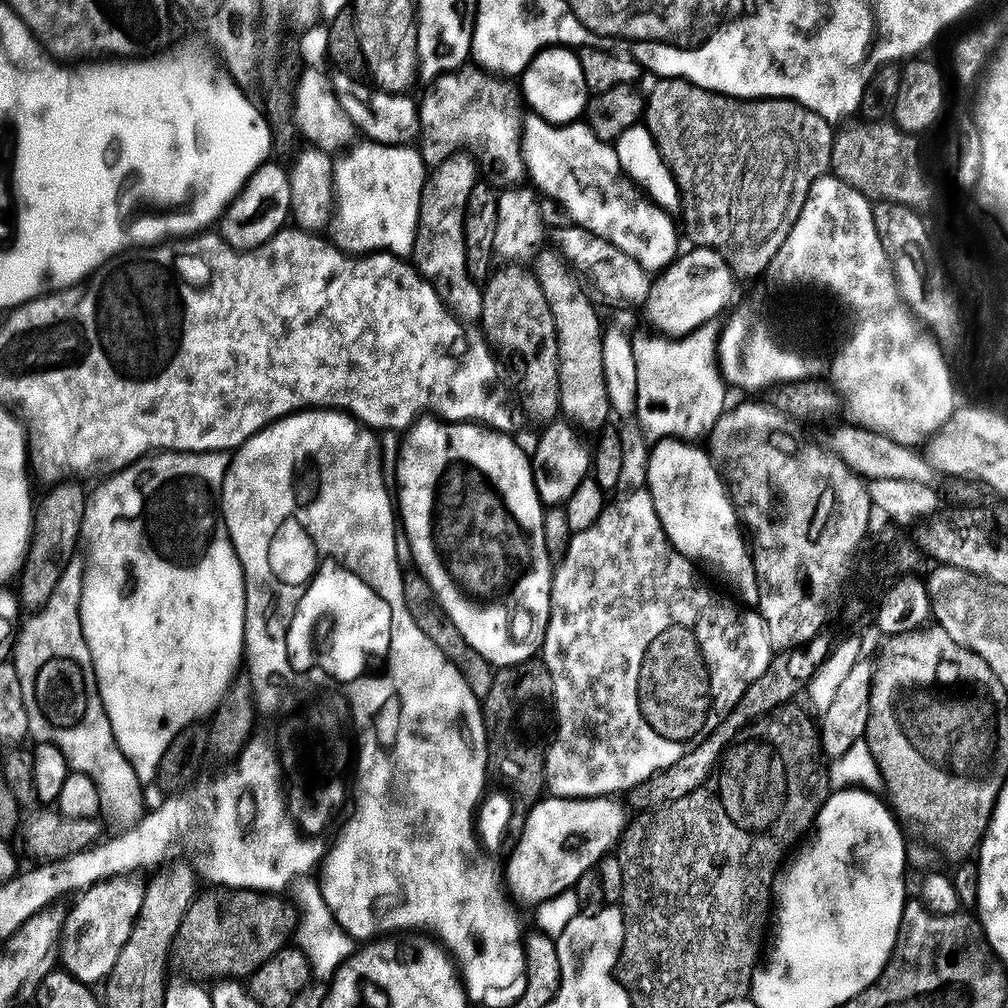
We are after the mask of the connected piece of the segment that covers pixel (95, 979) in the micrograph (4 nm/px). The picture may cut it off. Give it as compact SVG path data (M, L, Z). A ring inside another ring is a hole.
M132 874L114 876L110 880L103 880L100 884L86 892L79 893L76 905L68 916L68 921L62 924L62 935L58 947L58 956L64 959L63 967L66 971L87 986L107 981L109 974L114 970L126 942L130 942L130 934L134 930L138 914L142 910L145 885L136 881L137 877Z

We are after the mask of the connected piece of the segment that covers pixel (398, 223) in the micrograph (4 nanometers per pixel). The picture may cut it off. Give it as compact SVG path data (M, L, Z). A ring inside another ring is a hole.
M357 143L344 156L349 155L345 160L335 161L335 213L330 225L331 239L345 254L391 253L399 258L411 257L429 169L415 147L363 143Z

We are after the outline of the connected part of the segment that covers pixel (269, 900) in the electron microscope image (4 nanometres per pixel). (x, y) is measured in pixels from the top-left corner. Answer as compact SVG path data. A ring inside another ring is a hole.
M217 887L214 892L201 891L192 901L180 927L179 939L185 940L192 949L188 956L208 976L215 978L250 978L258 970L258 965L265 966L289 947L290 938L285 934L287 920L278 908L276 898L270 894L253 891L233 891Z

